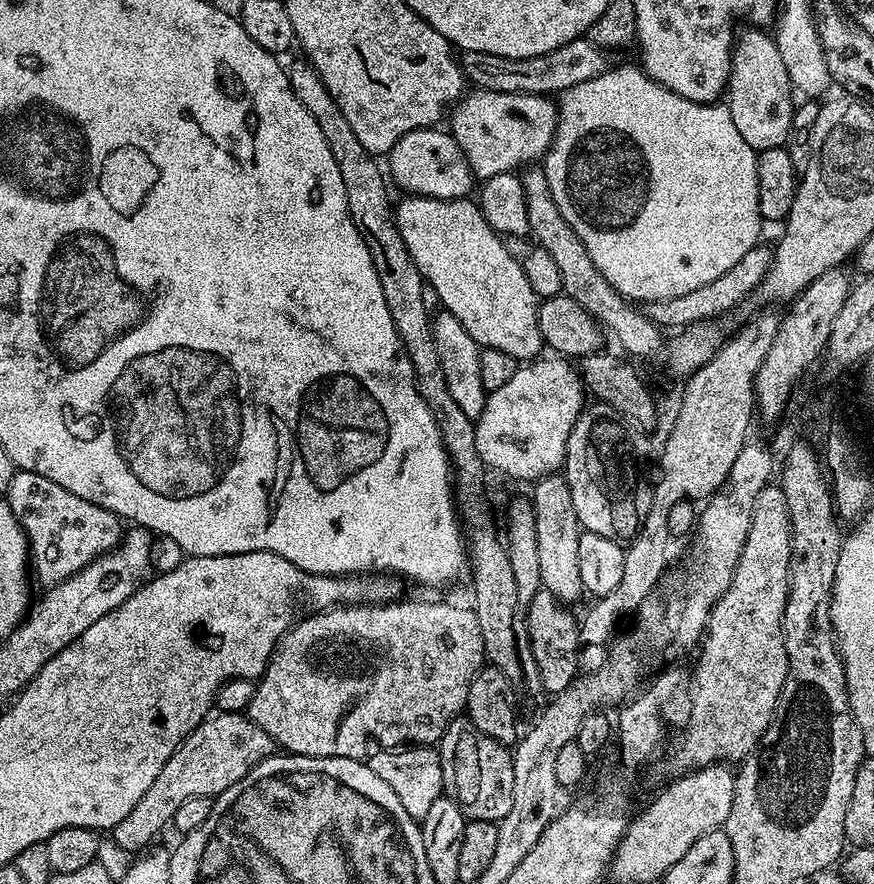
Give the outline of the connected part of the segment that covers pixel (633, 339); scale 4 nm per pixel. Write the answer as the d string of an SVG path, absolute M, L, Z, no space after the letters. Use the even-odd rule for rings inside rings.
M525 167L519 177L522 190L526 192L526 216L530 218L531 239L536 239L533 241L538 247L547 250L554 258L562 274L563 295L574 298L574 302L578 302L586 314L593 316L601 328L610 333L611 339L613 336L629 352L629 357L654 355L660 348L661 329L647 320L643 311L630 303L617 288L610 286L602 270L594 266L594 258L590 258L586 246L582 246L582 238L578 238L570 222L562 218L562 210L558 210L558 202L554 202L554 194L550 194L550 182L546 182L543 167Z

